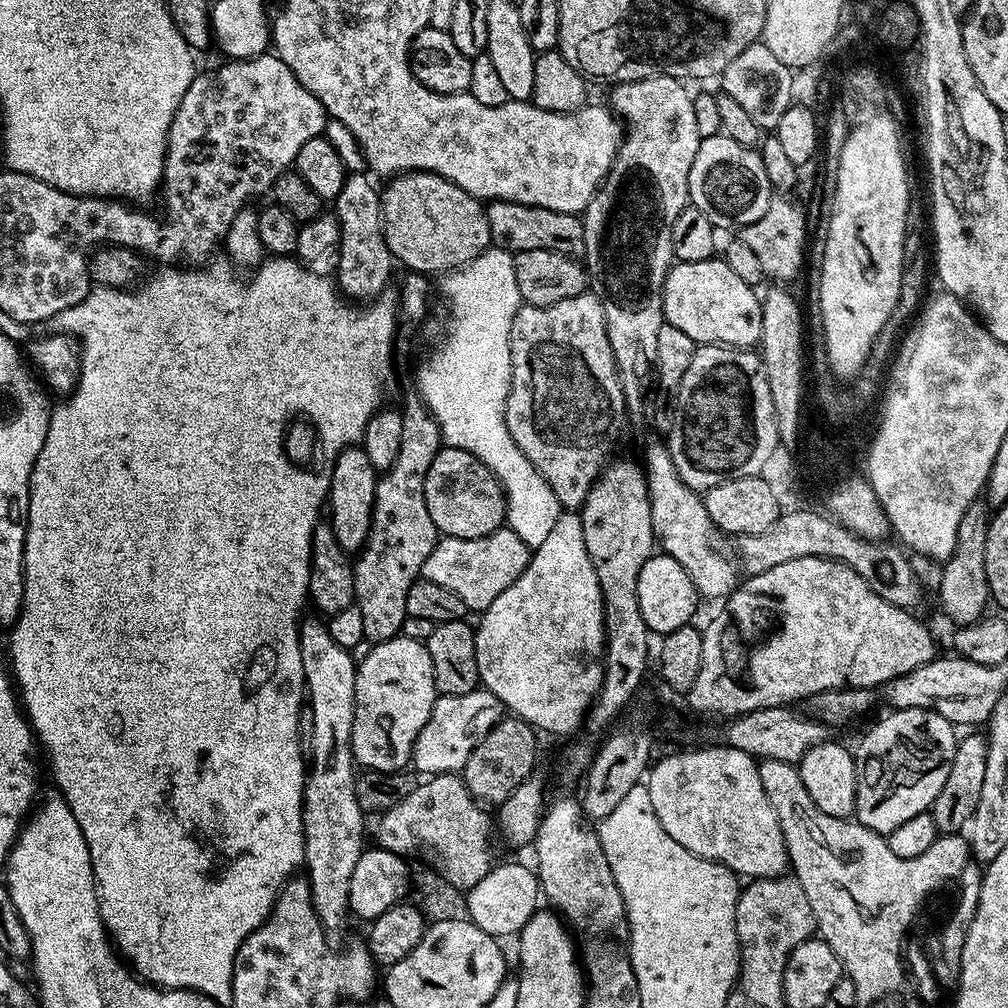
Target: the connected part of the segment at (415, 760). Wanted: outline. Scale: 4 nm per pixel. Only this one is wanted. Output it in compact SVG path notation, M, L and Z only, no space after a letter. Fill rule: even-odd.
M483 686L470 694L437 695L430 718L414 742L411 767L428 776L441 776L443 772L459 773L466 766L474 746L478 746L478 742L482 742L482 738L486 738L486 734L490 734L505 715L503 702Z

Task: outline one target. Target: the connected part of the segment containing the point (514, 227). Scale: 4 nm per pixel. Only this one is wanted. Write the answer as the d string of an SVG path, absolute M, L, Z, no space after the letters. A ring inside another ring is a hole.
M493 200L487 205L488 221L490 222L490 234L492 244L495 247L513 254L526 250L554 250L558 254L566 254L573 258L583 257L584 254L584 221L579 215L571 212L559 212L558 210L546 210L542 206L526 206L518 202L506 202L505 200Z

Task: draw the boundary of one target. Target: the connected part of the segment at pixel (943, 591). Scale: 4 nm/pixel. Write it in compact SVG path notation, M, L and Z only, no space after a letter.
M975 502L962 514L962 522L958 522L958 538L952 555L943 561L938 585L940 584L940 608L948 620L953 620L953 625L973 624L981 619L989 607L988 583L984 570L986 556L986 534L990 512L983 503Z

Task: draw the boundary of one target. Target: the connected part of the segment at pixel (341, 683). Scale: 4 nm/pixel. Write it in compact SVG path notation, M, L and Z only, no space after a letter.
M301 619L298 646L302 650L306 704L314 714L314 734L306 743L307 747L312 749L312 760L310 756L304 782L304 805L302 806L303 867L308 868L306 879L311 892L312 908L320 919L320 925L329 933L335 934L343 926L344 919L349 919L350 874L354 874L354 866L358 866L358 858L366 850L366 843L364 844L366 813L359 808L358 799L355 798L358 768L352 758L352 731L354 730L358 664L355 659L352 661L353 653L349 649L338 646L338 642L334 642L334 638L330 638L330 630L323 619Z

